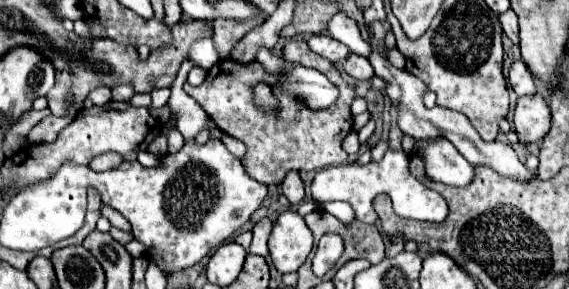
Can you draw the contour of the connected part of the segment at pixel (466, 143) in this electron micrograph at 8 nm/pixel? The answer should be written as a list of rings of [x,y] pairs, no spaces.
[[[374,21],[370,25],[370,31],[372,31],[372,55],[368,57],[372,67],[374,67],[374,73],[378,77],[384,77],[388,81],[388,97],[392,101],[398,103],[396,111],[398,111],[398,125],[404,133],[412,135],[414,139],[424,139],[424,137],[446,137],[448,141],[452,141],[456,145],[456,149],[474,165],[486,165],[490,169],[494,169],[496,173],[504,175],[504,177],[512,177],[520,183],[530,183],[534,179],[534,175],[522,165],[522,161],[518,159],[516,151],[508,145],[508,143],[500,143],[500,141],[492,141],[492,143],[486,143],[480,139],[480,135],[476,133],[476,129],[470,125],[470,121],[458,113],[458,111],[452,111],[452,109],[444,109],[440,107],[440,111],[428,111],[422,103],[422,93],[424,93],[424,83],[408,73],[406,69],[398,69],[394,65],[388,63],[386,55],[384,55],[384,35],[386,31],[390,29],[390,23],[380,23],[380,21]]]

